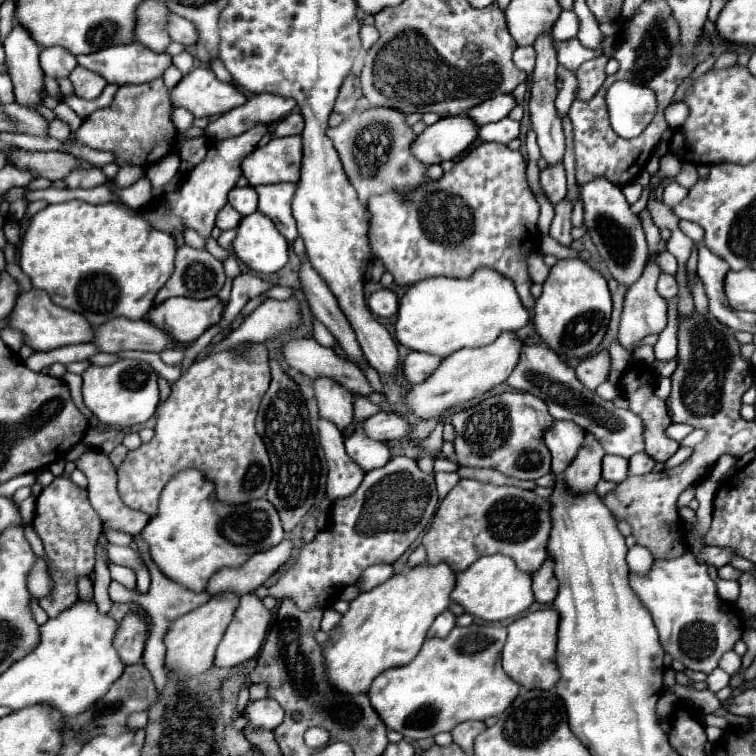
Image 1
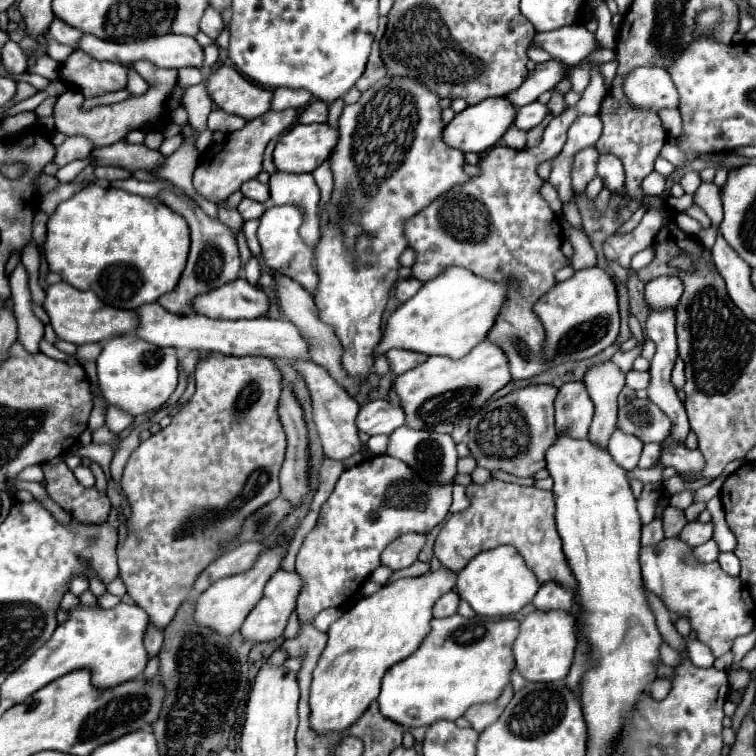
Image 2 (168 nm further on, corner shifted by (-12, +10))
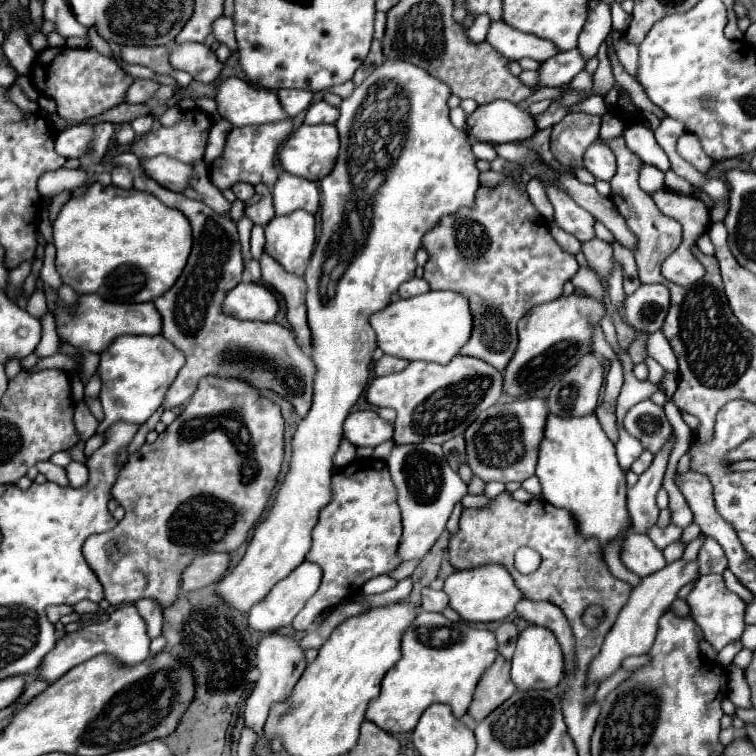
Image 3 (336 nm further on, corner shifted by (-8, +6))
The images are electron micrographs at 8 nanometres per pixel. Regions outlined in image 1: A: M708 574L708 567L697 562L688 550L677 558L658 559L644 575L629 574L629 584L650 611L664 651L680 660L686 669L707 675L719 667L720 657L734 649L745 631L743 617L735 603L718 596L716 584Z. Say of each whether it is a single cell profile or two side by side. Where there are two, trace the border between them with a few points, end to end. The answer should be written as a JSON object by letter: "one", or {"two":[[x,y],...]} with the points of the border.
{"A":"one"}

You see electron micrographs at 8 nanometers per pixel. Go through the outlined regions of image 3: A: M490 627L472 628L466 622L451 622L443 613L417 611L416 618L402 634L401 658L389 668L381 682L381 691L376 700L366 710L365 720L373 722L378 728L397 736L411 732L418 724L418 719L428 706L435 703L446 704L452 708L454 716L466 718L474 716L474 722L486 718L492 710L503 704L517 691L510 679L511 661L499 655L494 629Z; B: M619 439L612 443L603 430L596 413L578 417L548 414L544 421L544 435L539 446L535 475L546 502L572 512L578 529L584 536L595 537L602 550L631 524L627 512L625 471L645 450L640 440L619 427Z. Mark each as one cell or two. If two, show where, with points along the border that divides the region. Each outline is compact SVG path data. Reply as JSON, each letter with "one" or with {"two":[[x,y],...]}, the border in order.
{"A":{"two":[[498,654],[481,673],[475,685],[471,702],[466,710],[467,715]]},"B":{"two":[[615,444],[615,456],[619,466],[624,471]]}}

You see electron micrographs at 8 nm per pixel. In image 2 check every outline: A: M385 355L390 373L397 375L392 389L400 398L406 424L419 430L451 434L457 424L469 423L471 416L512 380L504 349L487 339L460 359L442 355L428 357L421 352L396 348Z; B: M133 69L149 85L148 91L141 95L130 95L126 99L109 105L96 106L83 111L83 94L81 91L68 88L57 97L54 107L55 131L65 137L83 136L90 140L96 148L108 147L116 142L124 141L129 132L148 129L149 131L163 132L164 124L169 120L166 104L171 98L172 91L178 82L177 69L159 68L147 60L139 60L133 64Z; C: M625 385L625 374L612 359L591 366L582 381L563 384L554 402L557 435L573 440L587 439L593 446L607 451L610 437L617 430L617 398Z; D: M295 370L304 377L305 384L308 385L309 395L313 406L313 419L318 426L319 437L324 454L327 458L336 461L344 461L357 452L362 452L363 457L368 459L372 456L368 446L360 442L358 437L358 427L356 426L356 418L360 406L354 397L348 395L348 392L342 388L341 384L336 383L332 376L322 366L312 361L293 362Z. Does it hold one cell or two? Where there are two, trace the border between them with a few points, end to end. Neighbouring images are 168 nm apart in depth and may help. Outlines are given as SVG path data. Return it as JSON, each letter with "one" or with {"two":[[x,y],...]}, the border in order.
{"A":{"two":[[428,359],[412,367],[397,375]]},"B":"one","C":{"two":[[583,380],[588,397],[594,408],[586,435],[587,438]]},"D":"one"}

